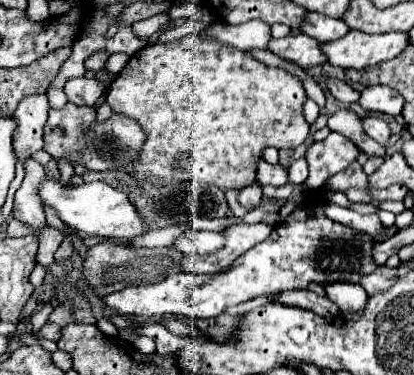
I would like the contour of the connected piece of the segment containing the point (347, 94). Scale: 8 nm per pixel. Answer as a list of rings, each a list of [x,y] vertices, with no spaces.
[[[325,76],[325,86],[327,90],[341,102],[357,102],[359,100],[359,92],[355,88],[351,88],[347,82],[337,80],[333,76]]]

